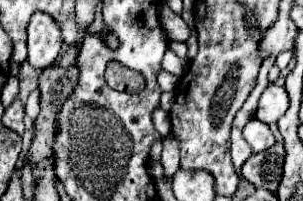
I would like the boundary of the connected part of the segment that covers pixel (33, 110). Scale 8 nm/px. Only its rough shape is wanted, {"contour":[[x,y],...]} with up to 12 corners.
{"contour":[[30,93],[24,111],[30,119],[38,117],[40,93]]}

